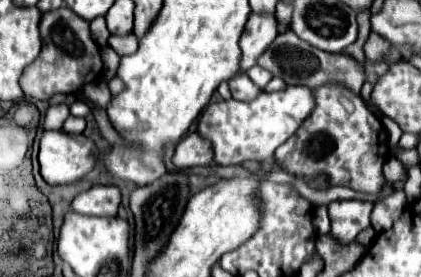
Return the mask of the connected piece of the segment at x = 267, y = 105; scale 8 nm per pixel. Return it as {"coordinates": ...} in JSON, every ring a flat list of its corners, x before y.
{"coordinates":[[287,87,283,91,261,91,253,101,211,103,199,119,199,133,213,143,217,165,239,165,243,161,265,161,283,145,313,109,309,87]]}

